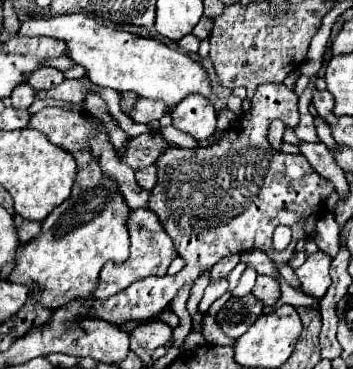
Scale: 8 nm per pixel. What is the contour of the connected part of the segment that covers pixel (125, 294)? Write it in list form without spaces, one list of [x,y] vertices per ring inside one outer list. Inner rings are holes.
[[[283,83],[261,85],[261,87],[257,87],[257,91],[253,95],[253,103],[251,103],[253,107],[227,127],[227,131],[223,133],[219,143],[215,143],[213,147],[207,147],[207,149],[203,149],[203,147],[195,147],[195,149],[169,147],[169,149],[165,149],[165,153],[161,153],[161,157],[155,161],[157,183],[151,189],[149,209],[153,209],[159,215],[161,223],[165,225],[165,231],[173,239],[173,245],[175,245],[179,257],[185,259],[185,267],[173,276],[167,274],[161,277],[147,277],[143,281],[129,285],[121,293],[115,293],[113,297],[97,299],[93,303],[93,311],[91,311],[93,317],[109,321],[109,323],[117,323],[117,325],[123,325],[129,321],[151,319],[153,315],[161,313],[167,307],[167,303],[175,297],[179,287],[183,287],[185,283],[195,283],[195,279],[203,271],[211,269],[223,257],[227,257],[231,253],[263,249],[273,259],[275,267],[279,269],[293,255],[295,243],[299,239],[307,239],[313,235],[315,223],[323,213],[323,197],[331,195],[335,191],[335,187],[329,179],[323,179],[321,175],[317,175],[303,155],[279,153],[267,141],[267,127],[273,119],[285,121],[285,125],[289,129],[297,127],[299,107],[297,107],[297,101],[293,101],[293,93],[295,91],[287,89]],[[261,131],[265,133],[265,149],[261,149]],[[277,225],[287,225],[293,231],[293,239],[291,239],[289,247],[283,251],[275,251],[271,245],[271,237],[273,237],[273,231]]]

